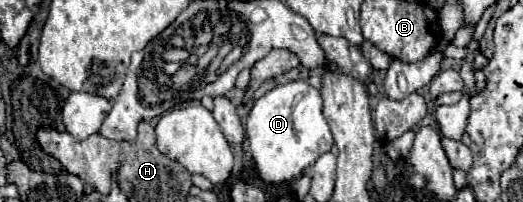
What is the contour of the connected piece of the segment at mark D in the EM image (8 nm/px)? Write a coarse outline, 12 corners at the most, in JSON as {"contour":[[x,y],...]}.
{"contour":[[275,86],[247,116],[265,182],[299,178],[333,146],[321,94]]}

